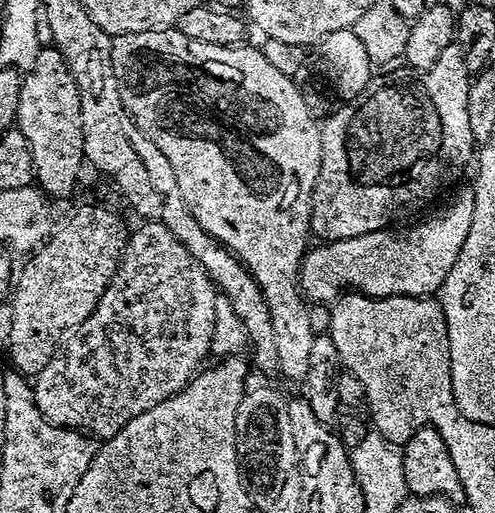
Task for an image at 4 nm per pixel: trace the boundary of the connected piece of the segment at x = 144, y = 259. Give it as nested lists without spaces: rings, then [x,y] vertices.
[[[149,220],[140,223],[140,225],[136,232],[132,231],[128,235],[123,245],[123,251],[119,254],[119,265],[115,267],[113,278],[107,283],[107,289],[101,294],[97,306],[89,314],[89,318],[85,318],[85,322],[81,322],[78,328],[64,339],[59,351],[49,362],[49,366],[45,366],[45,370],[41,370],[33,380],[35,405],[49,423],[58,428],[74,428],[77,432],[90,434],[103,442],[112,440],[130,420],[137,418],[137,414],[157,406],[162,400],[169,399],[177,392],[182,392],[184,386],[191,381],[191,377],[200,371],[201,365],[204,363],[202,360],[208,359],[213,342],[217,289],[215,283],[209,278],[205,266],[201,266],[201,262],[197,262],[197,258],[193,258],[193,254],[189,254],[189,250],[178,241],[177,234],[173,234],[173,230],[169,226],[159,224],[156,220]]]

